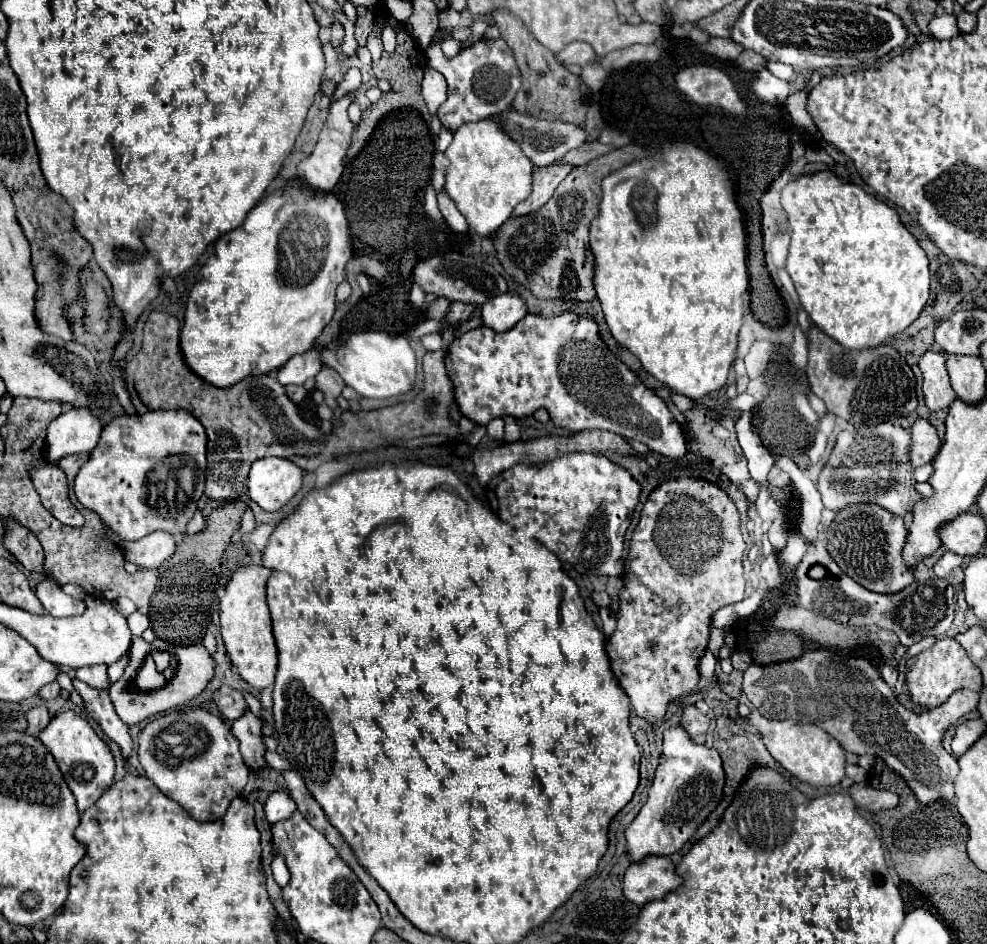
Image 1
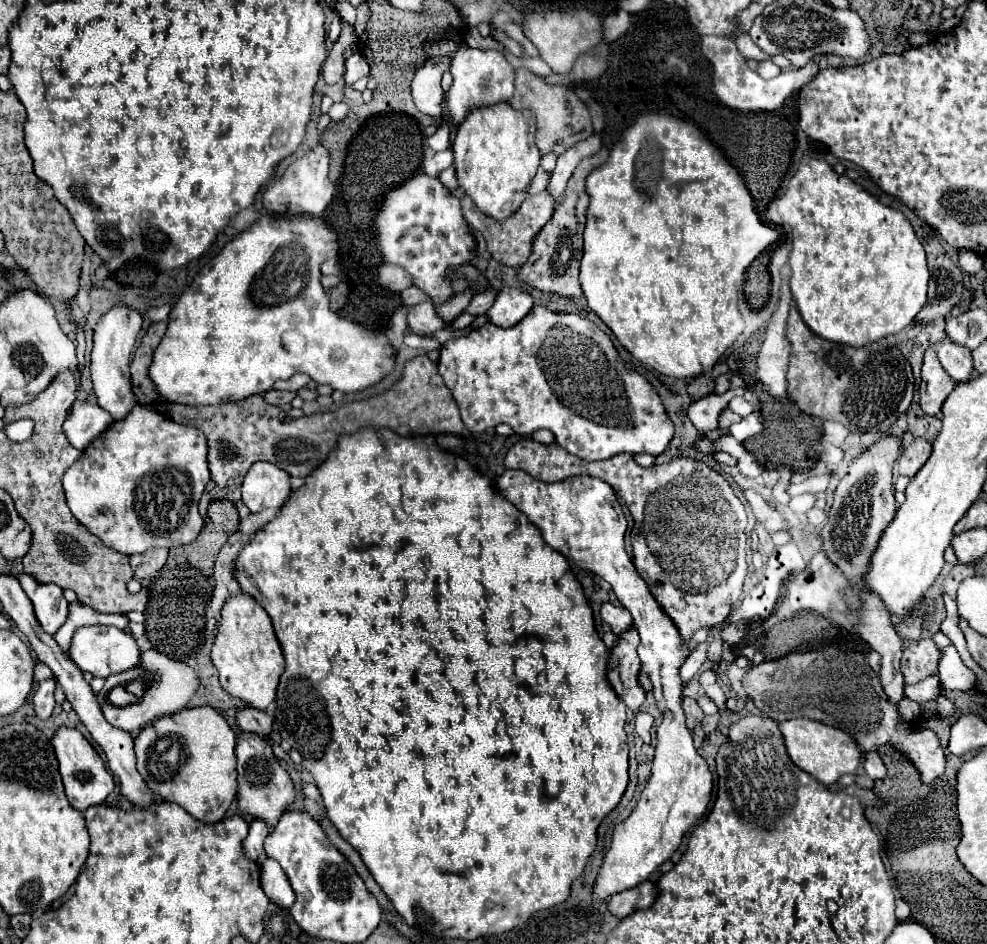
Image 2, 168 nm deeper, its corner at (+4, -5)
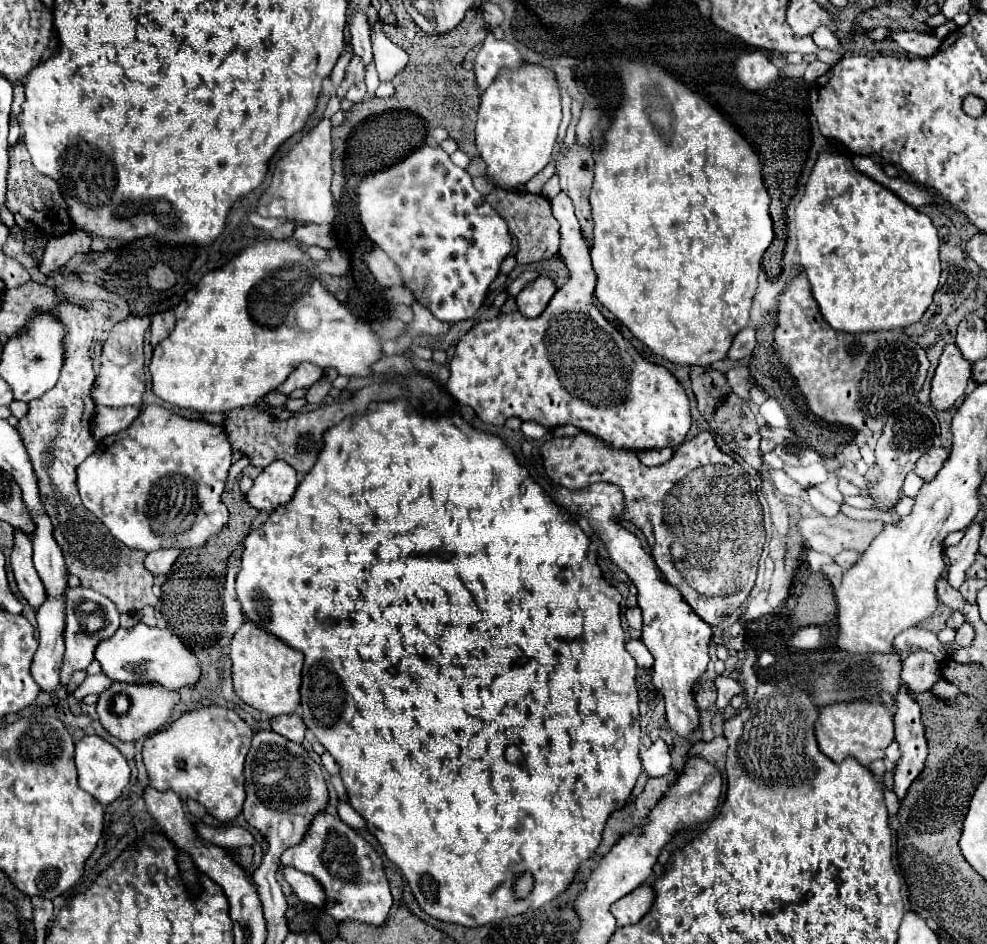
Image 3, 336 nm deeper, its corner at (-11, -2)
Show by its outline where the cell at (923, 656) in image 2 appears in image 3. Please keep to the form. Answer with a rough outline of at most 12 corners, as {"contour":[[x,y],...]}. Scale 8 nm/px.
{"contour":[[915,650],[903,660],[901,680],[913,694],[939,678],[933,654]]}

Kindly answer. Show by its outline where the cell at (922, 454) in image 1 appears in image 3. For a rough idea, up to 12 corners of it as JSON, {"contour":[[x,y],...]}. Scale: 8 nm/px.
{"contour":[[931,448],[915,466],[925,482],[935,478],[947,460],[945,448]]}

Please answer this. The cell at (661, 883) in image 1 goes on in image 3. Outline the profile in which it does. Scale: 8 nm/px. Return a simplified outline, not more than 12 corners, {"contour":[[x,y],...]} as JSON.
{"contour":[[639,886],[611,906],[617,926],[639,922],[655,890]]}

